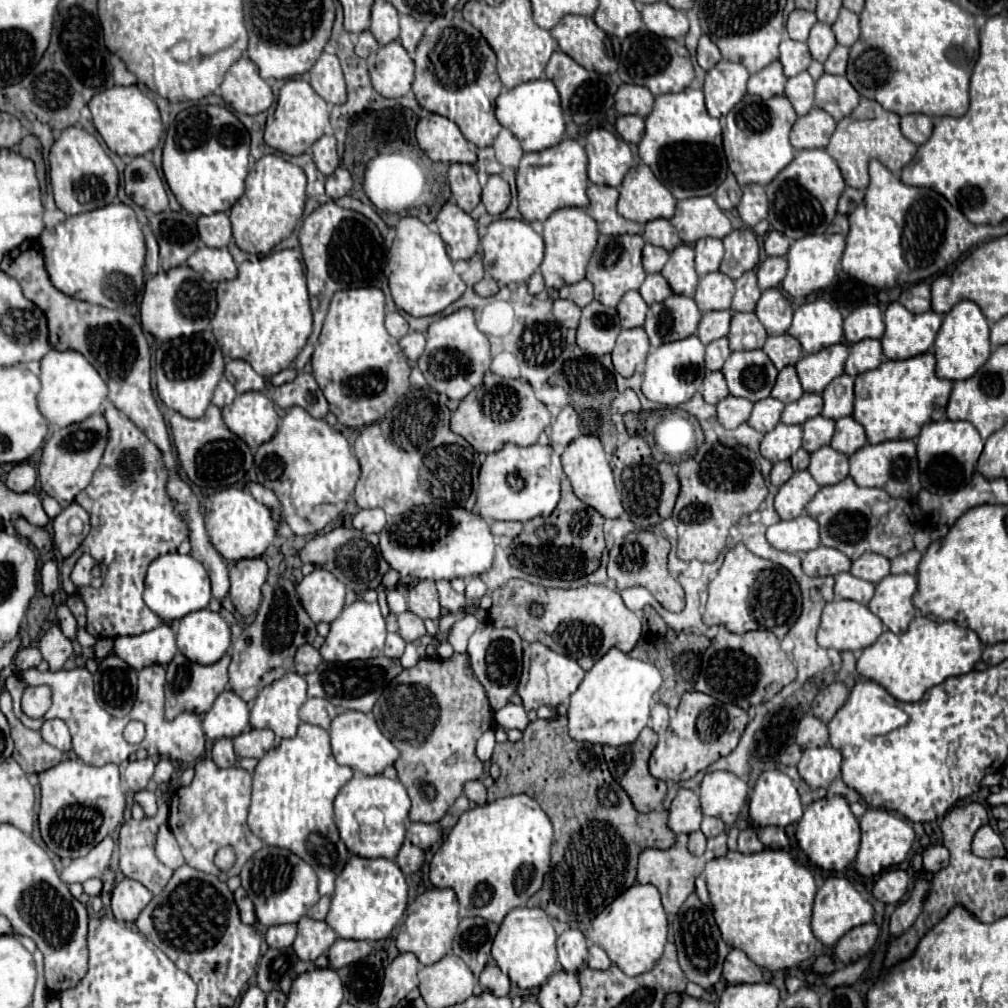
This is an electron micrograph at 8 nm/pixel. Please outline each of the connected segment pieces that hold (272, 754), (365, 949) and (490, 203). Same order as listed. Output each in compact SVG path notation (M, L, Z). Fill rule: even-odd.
M301 723L293 739L283 739L277 747L269 749L255 767L253 799L247 819L251 831L267 845L303 857L319 877L321 895L333 893L333 881L349 859L333 821L333 799L351 777L353 771L335 761L329 733L309 723Z
M337 939L335 945L331 945L331 949L327 951L329 957L329 965L333 969L341 969L349 963L355 963L363 957L367 957L371 953L371 945L369 941L353 941L353 939Z
M499 175L489 177L487 185L483 187L481 201L483 201L483 205L487 207L487 213L491 213L491 215L501 215L501 213L509 207L509 201L511 201L507 181L503 181Z

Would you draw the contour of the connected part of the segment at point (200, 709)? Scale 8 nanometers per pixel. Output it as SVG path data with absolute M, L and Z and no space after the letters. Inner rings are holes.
M177 653L173 661L167 665L167 681L165 681L165 717L171 721L179 713L197 713L203 715L211 709L217 695L227 685L227 667L231 663L229 655L223 655L213 665L199 665L189 661L185 655Z

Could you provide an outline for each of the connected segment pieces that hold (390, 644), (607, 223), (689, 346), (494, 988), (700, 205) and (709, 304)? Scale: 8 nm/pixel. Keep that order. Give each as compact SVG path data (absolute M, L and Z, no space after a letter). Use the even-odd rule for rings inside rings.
M389 633L385 641L385 655L391 659L399 659L405 651L405 641L399 633Z
M589 185L587 197L589 197L589 205L585 207L585 211L595 219L599 233L605 233L605 235L633 233L633 225L627 223L627 219L623 219L615 209L615 203L619 197L619 191L615 187Z
M697 335L659 345L647 355L647 361L645 361L645 373L643 373L643 385L641 385L643 395L649 401L661 403L665 407L679 407L681 403L687 403L703 383L703 377L705 377L703 355L705 355L705 345L699 341Z
M489 963L483 969L483 973L479 975L479 985L483 987L483 991L489 991L497 997L509 995L509 977L501 973L501 969L495 963Z
M711 195L677 201L677 209L671 223L683 243L695 243L701 237L723 239L731 231L729 219L717 207Z
M713 271L699 279L693 299L703 313L705 311L721 311L721 309L729 309L733 291L735 291L733 279L729 279L727 275L719 273L719 271Z

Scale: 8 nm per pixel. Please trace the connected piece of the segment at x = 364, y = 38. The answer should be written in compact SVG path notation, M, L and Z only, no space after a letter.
M363 31L363 33L359 35L357 45L355 45L355 53L357 53L359 57L367 59L369 55L377 53L377 49L379 49L379 43L375 41L375 37L373 37L369 31Z

